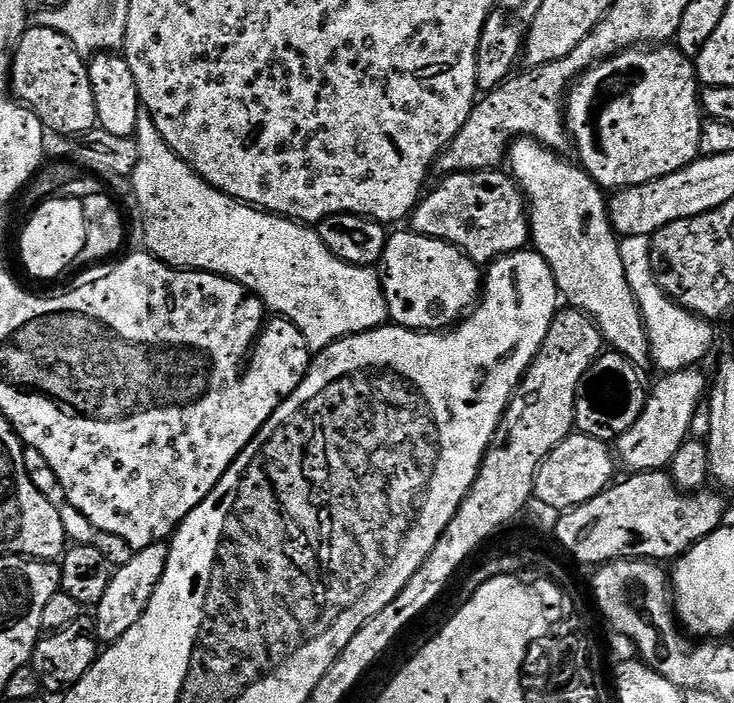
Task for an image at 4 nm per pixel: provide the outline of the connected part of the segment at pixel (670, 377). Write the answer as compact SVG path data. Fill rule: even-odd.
M699 367L684 368L681 372L661 375L656 385L651 385L648 401L634 426L615 441L614 448L627 471L648 472L664 470L671 465L674 454L690 438L694 414L706 400L710 380L700 373Z

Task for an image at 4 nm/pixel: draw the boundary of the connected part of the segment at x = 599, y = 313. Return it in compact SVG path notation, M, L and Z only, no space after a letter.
M520 138L511 145L506 157L507 163L512 163L511 175L527 201L528 223L532 225L531 247L550 266L563 303L589 316L603 334L604 343L609 349L621 352L637 366L644 366L644 363L652 360L652 347L648 341L648 329L644 326L644 315L640 313L634 290L630 290L630 282L626 282L626 266L622 262L620 240L612 227L609 201L600 185L583 167L575 163L572 165L560 156L563 155L544 147L537 140Z

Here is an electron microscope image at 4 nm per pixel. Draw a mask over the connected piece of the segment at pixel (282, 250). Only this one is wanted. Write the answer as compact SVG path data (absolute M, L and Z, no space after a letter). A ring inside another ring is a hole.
M141 126L136 130L134 139L146 146L140 149L140 161L131 174L130 183L136 204L144 215L143 247L151 255L171 268L213 272L215 276L229 276L238 281L243 288L253 292L269 312L295 324L313 353L321 352L347 336L357 336L389 323L384 282L375 267L363 268L342 262L342 258L326 250L326 242L322 242L315 227L301 224L298 220L287 220L285 216L277 216L263 208L253 208L251 204L244 204L218 191L207 184L162 137L153 135L147 146L146 128Z

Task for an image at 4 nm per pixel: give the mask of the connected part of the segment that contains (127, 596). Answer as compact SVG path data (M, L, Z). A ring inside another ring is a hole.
M161 542L133 551L132 557L121 568L119 565L113 571L110 586L106 586L106 594L102 594L102 602L94 608L96 634L101 641L111 642L122 638L122 634L126 634L126 630L130 630L130 626L134 626L134 622L142 618L168 565L169 549L167 543Z

